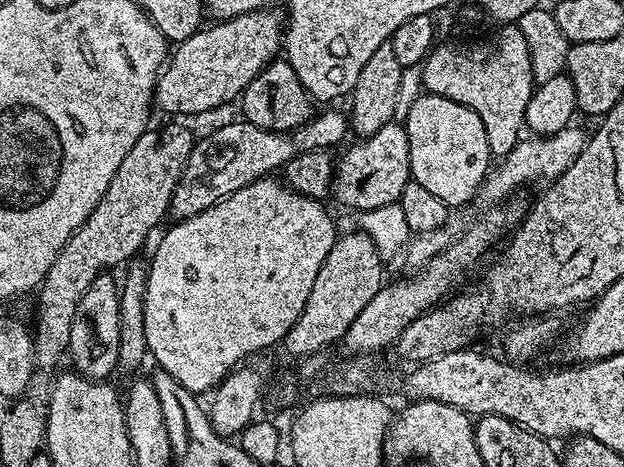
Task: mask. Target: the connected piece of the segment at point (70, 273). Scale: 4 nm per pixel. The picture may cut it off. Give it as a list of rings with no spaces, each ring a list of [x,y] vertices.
[[[186,126],[154,129],[145,130],[140,140],[132,144],[132,152],[128,152],[120,168],[116,168],[116,176],[112,176],[108,192],[100,196],[100,204],[92,208],[88,220],[84,220],[68,244],[60,248],[60,256],[56,256],[52,268],[48,268],[36,291],[38,319],[32,325],[32,337],[34,369],[39,379],[49,379],[67,357],[72,320],[84,292],[88,292],[88,284],[92,284],[96,276],[113,271],[113,266],[121,267],[129,263],[137,255],[134,253],[149,240],[150,233],[161,224],[162,217],[166,218],[170,211],[174,189],[186,170],[186,161],[193,150],[196,134]]]

